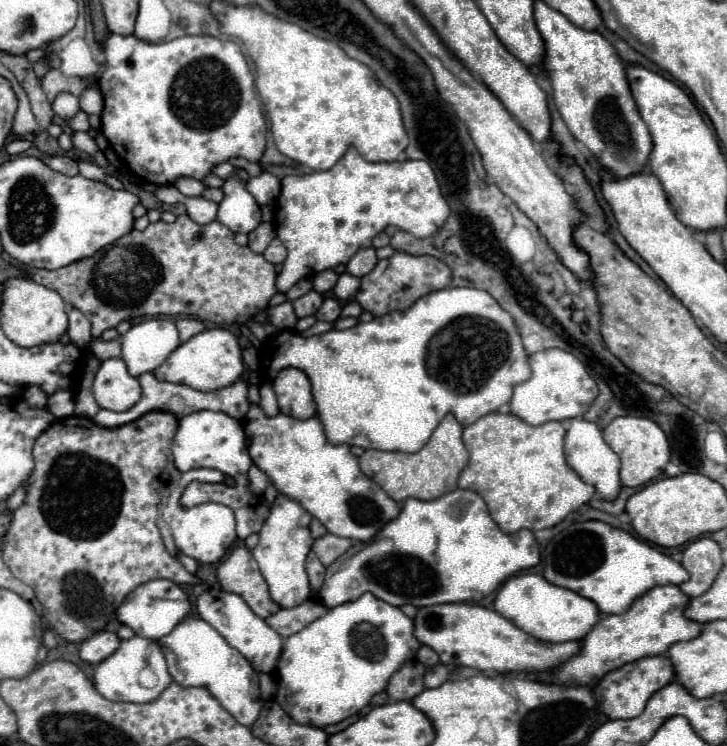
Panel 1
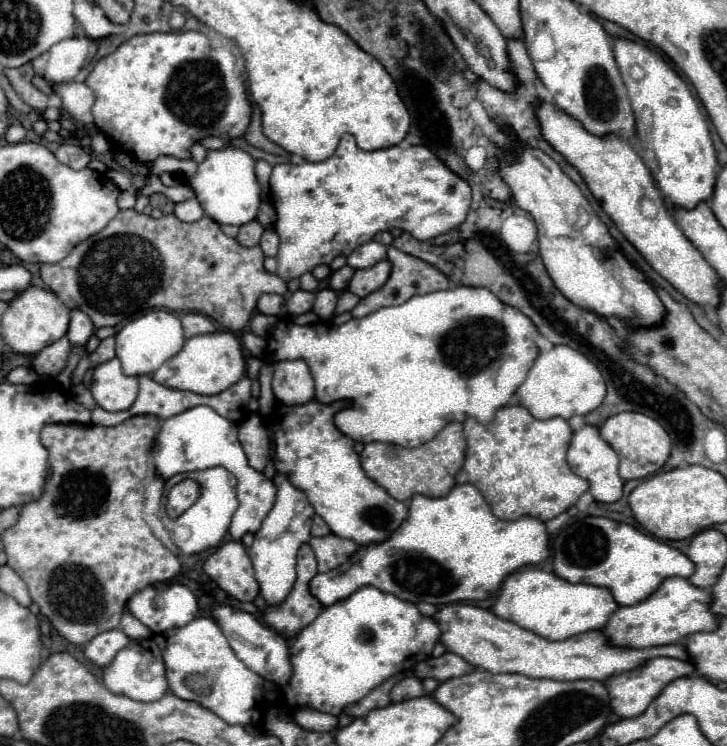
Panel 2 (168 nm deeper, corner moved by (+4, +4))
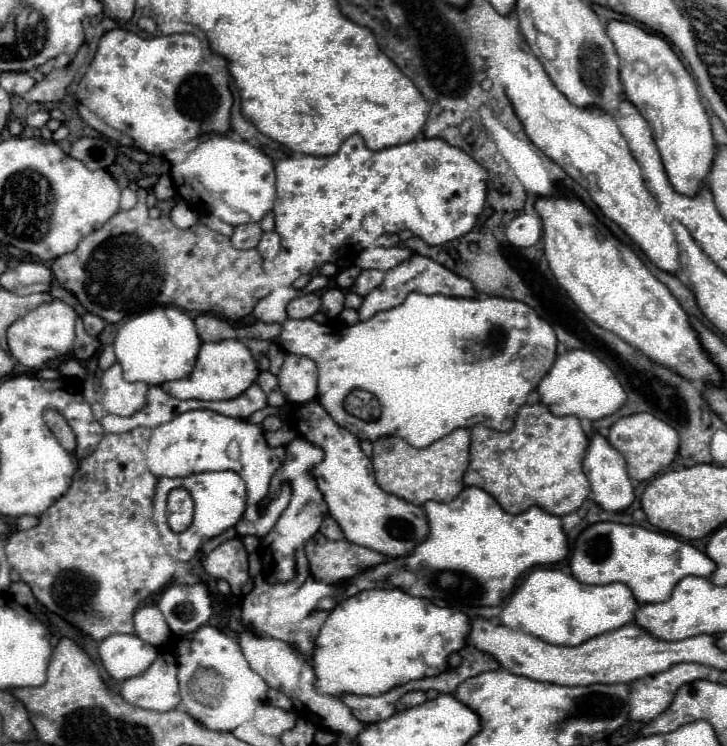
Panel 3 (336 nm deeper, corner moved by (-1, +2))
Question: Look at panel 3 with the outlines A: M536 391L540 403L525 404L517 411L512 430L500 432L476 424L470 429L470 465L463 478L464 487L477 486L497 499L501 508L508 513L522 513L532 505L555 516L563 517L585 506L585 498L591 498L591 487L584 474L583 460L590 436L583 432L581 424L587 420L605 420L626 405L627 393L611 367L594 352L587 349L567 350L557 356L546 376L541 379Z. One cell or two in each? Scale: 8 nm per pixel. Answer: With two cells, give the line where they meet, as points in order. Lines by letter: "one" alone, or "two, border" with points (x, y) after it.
A: two, border (539, 403), (543, 403), (556, 415), (576, 415), (583, 420)

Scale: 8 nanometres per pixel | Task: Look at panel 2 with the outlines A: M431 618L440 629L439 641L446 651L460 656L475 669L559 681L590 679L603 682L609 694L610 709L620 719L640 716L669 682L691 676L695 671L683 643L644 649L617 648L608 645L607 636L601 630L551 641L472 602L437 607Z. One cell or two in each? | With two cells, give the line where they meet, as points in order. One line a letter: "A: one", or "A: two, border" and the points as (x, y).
A: two, border (687, 661), (670, 656), (651, 657), (636, 667), (615, 673), (602, 681)

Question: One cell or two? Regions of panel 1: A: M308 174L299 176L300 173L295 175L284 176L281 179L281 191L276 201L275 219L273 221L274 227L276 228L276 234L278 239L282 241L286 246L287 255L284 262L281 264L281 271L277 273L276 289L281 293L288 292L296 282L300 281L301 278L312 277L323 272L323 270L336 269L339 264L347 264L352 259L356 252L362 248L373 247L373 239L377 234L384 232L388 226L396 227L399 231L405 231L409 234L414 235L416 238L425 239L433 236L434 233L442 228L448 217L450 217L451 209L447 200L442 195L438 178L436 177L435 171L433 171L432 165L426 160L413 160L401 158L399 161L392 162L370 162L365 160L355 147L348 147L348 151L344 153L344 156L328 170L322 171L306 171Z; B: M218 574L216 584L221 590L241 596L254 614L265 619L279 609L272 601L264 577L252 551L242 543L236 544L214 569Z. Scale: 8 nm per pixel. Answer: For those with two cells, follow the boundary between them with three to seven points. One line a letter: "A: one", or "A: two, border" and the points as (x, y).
A: one
B: one

